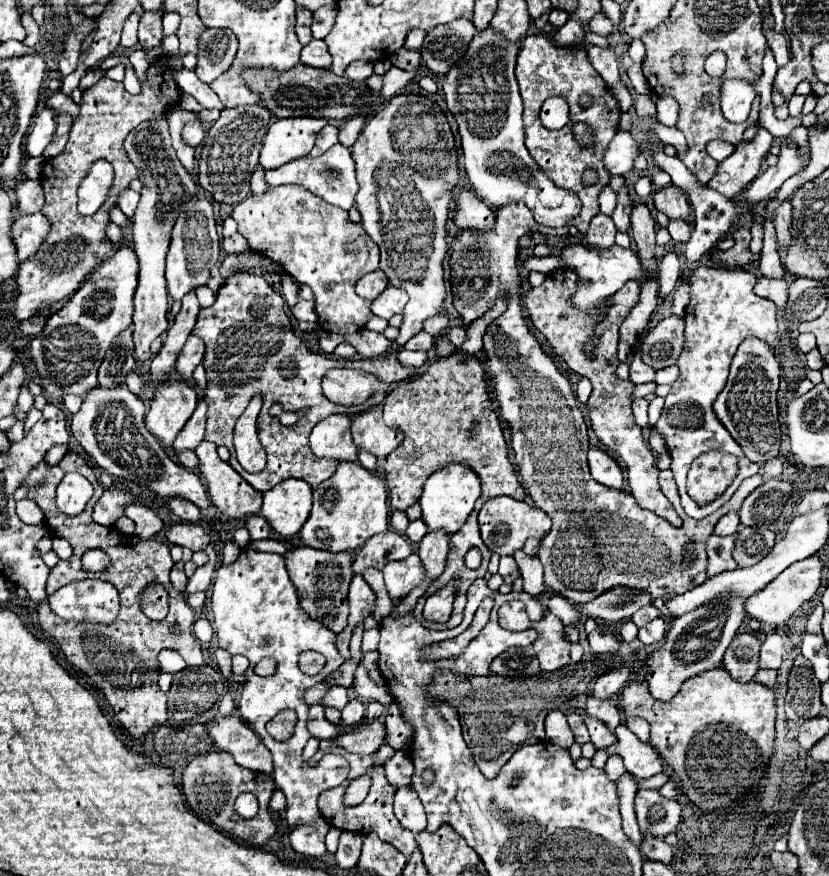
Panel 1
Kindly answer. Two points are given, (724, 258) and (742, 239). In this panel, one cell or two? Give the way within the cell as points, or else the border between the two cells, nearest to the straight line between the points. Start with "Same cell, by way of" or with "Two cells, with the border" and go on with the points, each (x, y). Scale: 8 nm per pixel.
Same cell, by way of (729, 256)

